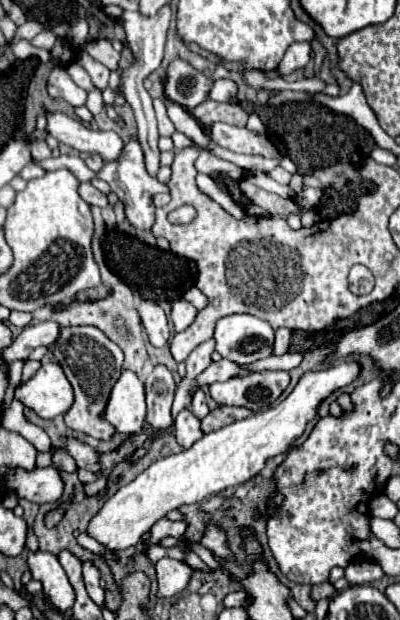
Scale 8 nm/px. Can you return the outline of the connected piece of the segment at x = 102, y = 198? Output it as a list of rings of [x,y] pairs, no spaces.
[[[81,184],[79,186],[79,194],[81,194],[81,198],[87,202],[87,204],[91,204],[91,206],[99,206],[99,208],[107,208],[107,196],[105,194],[101,194],[93,184]]]

